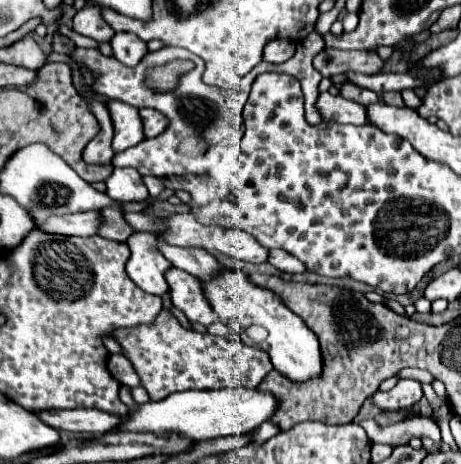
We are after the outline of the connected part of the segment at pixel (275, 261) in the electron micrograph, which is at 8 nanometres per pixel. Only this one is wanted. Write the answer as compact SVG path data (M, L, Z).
M271 249L269 263L283 273L305 273L307 271L305 263L301 263L297 257L293 257L291 253L287 253L283 249Z

